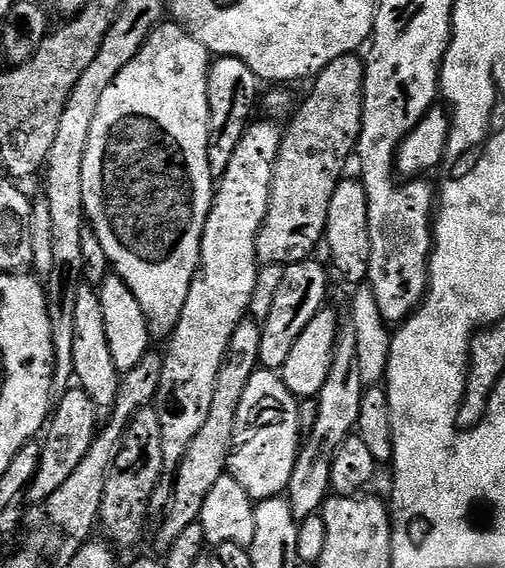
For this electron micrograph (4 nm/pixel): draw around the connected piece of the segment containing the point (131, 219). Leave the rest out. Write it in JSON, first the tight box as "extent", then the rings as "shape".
{"extent":[84,22,216,341],"shape":[[[163,22],[151,32],[150,37],[142,43],[142,49],[136,54],[136,58],[132,58],[132,62],[128,62],[128,66],[124,66],[124,70],[120,70],[120,74],[116,74],[116,78],[112,82],[112,86],[108,86],[108,90],[104,90],[104,98],[100,98],[100,106],[96,106],[96,118],[92,118],[92,130],[88,130],[88,146],[84,150],[84,210],[89,227],[100,238],[100,246],[104,246],[104,254],[108,254],[112,265],[113,275],[119,276],[126,283],[128,290],[132,290],[132,294],[136,294],[136,302],[140,302],[140,310],[144,310],[146,319],[150,321],[150,335],[155,341],[165,341],[174,332],[174,327],[180,322],[180,318],[184,314],[184,302],[188,302],[188,290],[190,284],[194,280],[194,275],[198,272],[198,263],[200,262],[200,254],[202,253],[202,239],[204,238],[204,226],[208,222],[208,214],[210,208],[214,204],[214,194],[216,191],[216,176],[210,173],[210,128],[212,129],[212,109],[209,98],[209,82],[210,82],[210,66],[212,63],[212,54],[204,47],[200,46],[200,42],[196,42],[196,38],[192,38],[192,34],[188,34],[186,29],[180,24],[173,22]]]}

